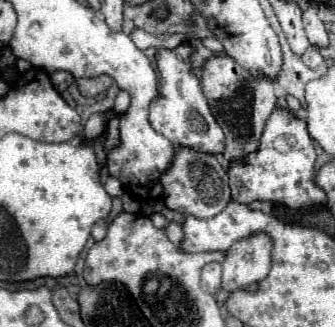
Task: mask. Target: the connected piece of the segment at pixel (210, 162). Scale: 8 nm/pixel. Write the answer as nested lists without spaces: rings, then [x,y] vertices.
[[[179,147],[177,155],[171,163],[171,169],[161,177],[165,189],[165,205],[169,209],[181,211],[185,215],[193,215],[197,219],[209,219],[221,213],[225,205],[231,201],[231,191],[227,183],[227,171],[219,165],[215,155],[199,153],[189,147]]]

